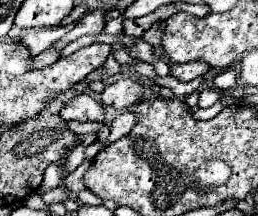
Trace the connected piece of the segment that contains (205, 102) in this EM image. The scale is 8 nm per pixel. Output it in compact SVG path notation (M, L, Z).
M204 89L199 93L199 108L205 109L211 107L219 98L221 98L223 92L219 89Z

